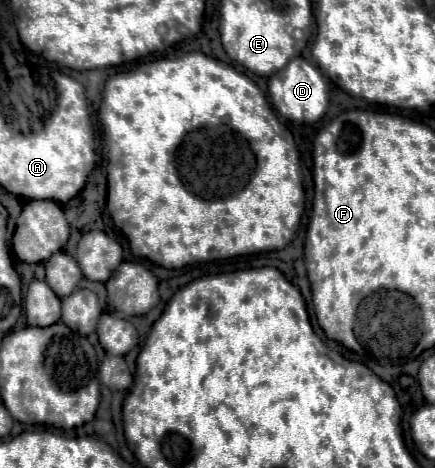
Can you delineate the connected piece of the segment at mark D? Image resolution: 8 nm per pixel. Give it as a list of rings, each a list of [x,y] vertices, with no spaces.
[[[292,58],[286,68],[278,70],[268,80],[268,92],[274,108],[280,112],[280,116],[292,120],[292,122],[306,122],[314,124],[318,122],[328,108],[328,84],[318,68],[314,68],[304,58]]]

